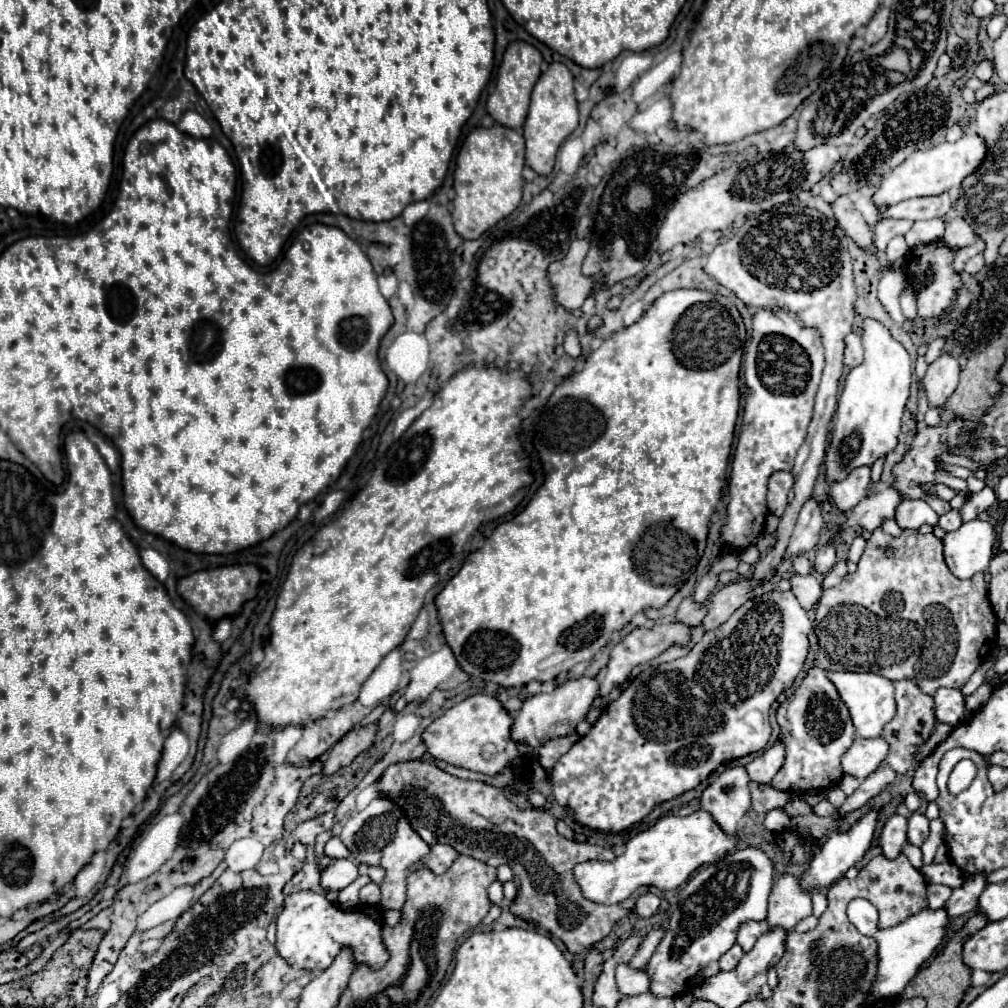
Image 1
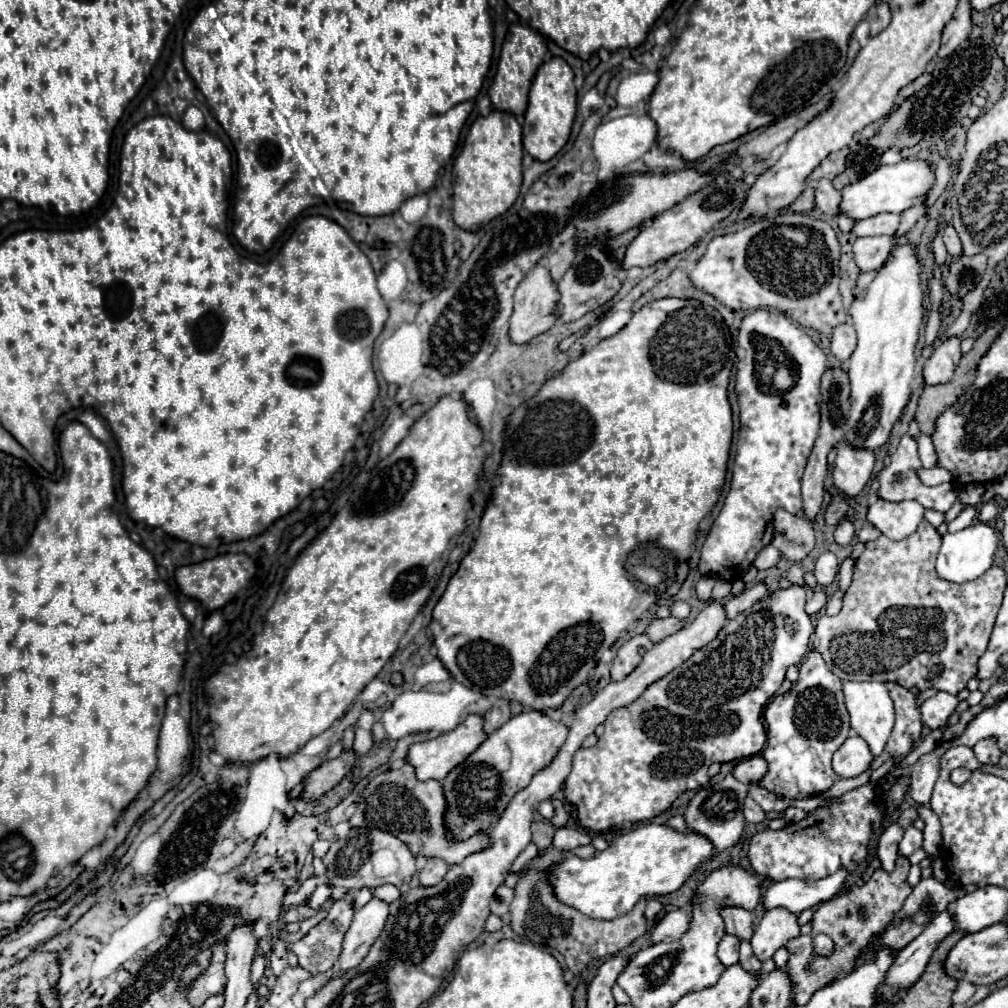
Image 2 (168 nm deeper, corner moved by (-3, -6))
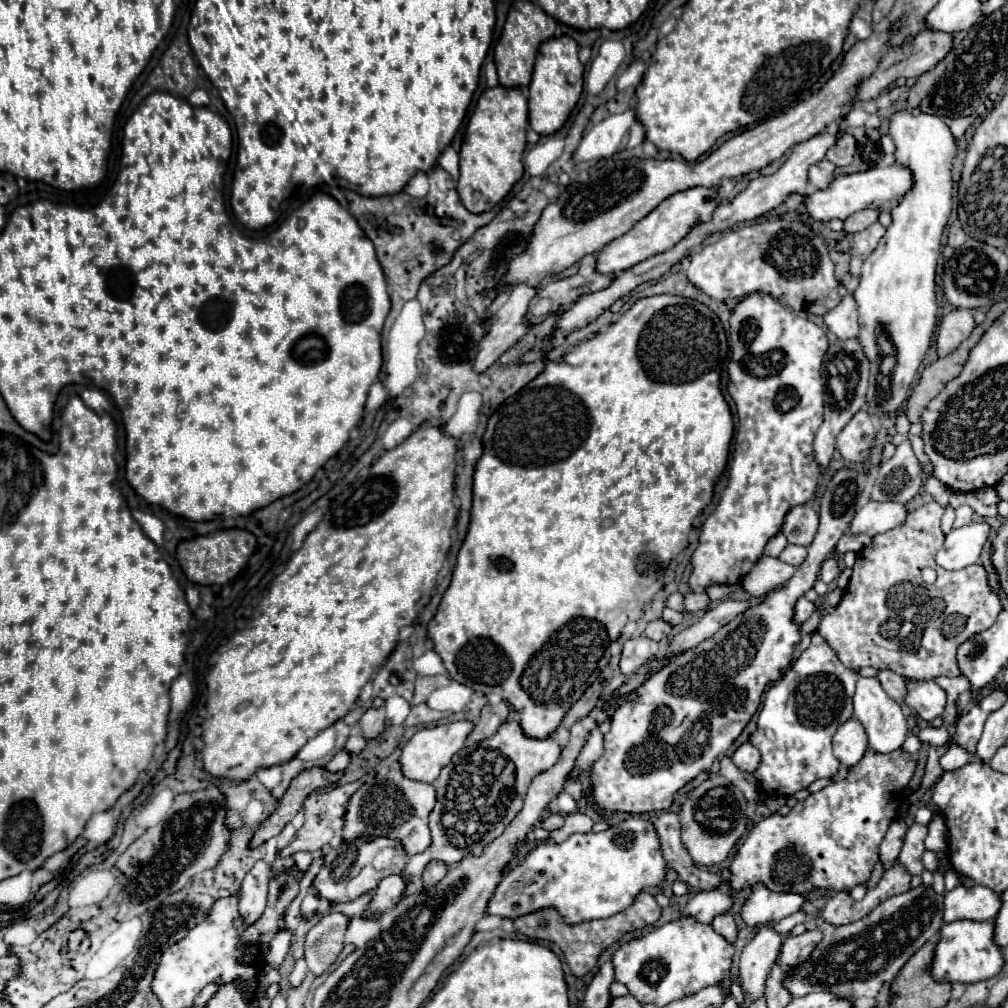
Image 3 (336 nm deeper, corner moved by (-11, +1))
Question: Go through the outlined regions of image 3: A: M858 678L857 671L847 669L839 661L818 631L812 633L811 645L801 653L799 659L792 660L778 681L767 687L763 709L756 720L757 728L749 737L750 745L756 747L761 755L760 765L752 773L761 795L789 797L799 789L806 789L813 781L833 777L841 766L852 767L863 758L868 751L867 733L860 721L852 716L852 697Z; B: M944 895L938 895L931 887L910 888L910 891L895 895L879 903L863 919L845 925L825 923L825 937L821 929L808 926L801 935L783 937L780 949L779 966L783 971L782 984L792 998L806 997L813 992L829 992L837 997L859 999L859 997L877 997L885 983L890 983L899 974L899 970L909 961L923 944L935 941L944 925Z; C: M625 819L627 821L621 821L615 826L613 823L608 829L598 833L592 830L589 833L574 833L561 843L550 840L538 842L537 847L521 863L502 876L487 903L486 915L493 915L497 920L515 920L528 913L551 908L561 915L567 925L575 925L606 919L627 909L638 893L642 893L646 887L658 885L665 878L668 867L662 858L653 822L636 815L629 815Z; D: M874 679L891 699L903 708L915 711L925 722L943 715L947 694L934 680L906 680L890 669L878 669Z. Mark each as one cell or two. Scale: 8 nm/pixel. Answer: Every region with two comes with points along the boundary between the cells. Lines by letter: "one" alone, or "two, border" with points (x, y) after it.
A: two, border (851, 716), (834, 731), (831, 737), (832, 753), (842, 765)
B: two, border (823, 937), (801, 964), (794, 966), (783, 974)
C: one
D: two, border (906, 680), (906, 692), (903, 700), (906, 708)

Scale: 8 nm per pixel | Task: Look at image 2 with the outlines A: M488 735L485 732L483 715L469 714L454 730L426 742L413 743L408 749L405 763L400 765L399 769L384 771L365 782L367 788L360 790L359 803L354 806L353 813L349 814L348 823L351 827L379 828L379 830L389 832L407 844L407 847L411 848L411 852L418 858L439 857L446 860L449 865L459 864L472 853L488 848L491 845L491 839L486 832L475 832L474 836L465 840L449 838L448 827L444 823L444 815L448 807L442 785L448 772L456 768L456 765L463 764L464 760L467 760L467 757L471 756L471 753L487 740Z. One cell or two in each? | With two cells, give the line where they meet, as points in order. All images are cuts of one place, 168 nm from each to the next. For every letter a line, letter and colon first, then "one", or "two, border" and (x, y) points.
A: two, border (405, 762), (414, 768), (418, 779), (432, 778), (441, 781)

